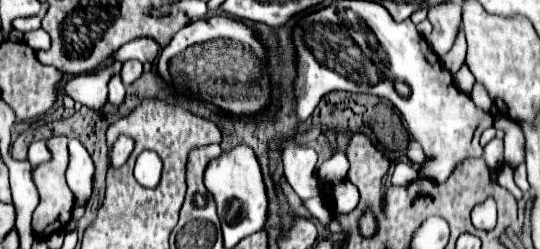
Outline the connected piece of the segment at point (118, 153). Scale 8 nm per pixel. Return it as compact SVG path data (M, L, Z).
M119 135L113 146L108 150L108 165L115 168L124 165L134 147L135 141L129 135Z

